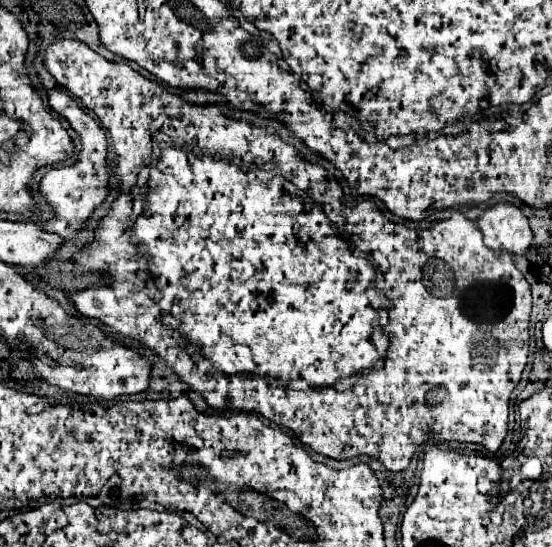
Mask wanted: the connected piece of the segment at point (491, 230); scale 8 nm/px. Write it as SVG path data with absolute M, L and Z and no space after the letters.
M498 203L494 209L484 211L478 219L478 227L484 235L484 243L510 255L526 255L532 247L532 231L526 215L508 203Z

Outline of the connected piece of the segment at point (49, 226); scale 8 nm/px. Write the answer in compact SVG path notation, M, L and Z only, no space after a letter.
M48 91L48 99L50 99L50 107L68 119L68 123L72 125L72 129L80 135L82 141L82 157L78 159L78 163L70 165L70 167L52 167L40 185L42 195L46 197L46 201L52 205L52 209L56 211L56 219L50 223L44 223L42 227L50 233L58 233L64 239L74 237L80 229L84 229L86 221L92 217L94 209L100 207L104 203L104 199L108 197L108 189L110 189L110 173L108 173L108 141L106 141L106 133L104 129L94 121L92 115L88 115L74 97L70 97L64 91Z

